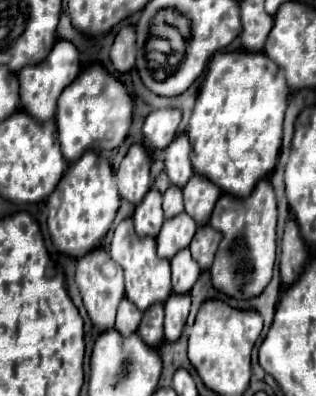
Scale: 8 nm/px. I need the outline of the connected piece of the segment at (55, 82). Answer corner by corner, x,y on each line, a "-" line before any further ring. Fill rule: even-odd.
58,39
58,43
54,43
54,51
50,51
50,55
42,63
38,63
38,67
22,67
22,71
18,71
20,105
22,105
22,109
28,115
32,115
34,119
38,119
40,123
54,119
56,101
58,101
60,93
64,91
66,85
70,85
76,79
78,73
80,73
78,49
74,47
72,41

